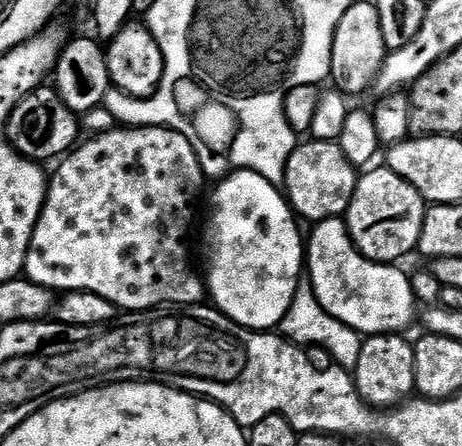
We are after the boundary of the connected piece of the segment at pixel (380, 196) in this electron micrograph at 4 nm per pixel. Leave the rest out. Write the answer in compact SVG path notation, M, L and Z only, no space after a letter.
M374 169L356 180L355 194L347 208L345 220L356 248L364 256L371 261L399 263L406 253L416 252L425 202L422 195L392 169Z

